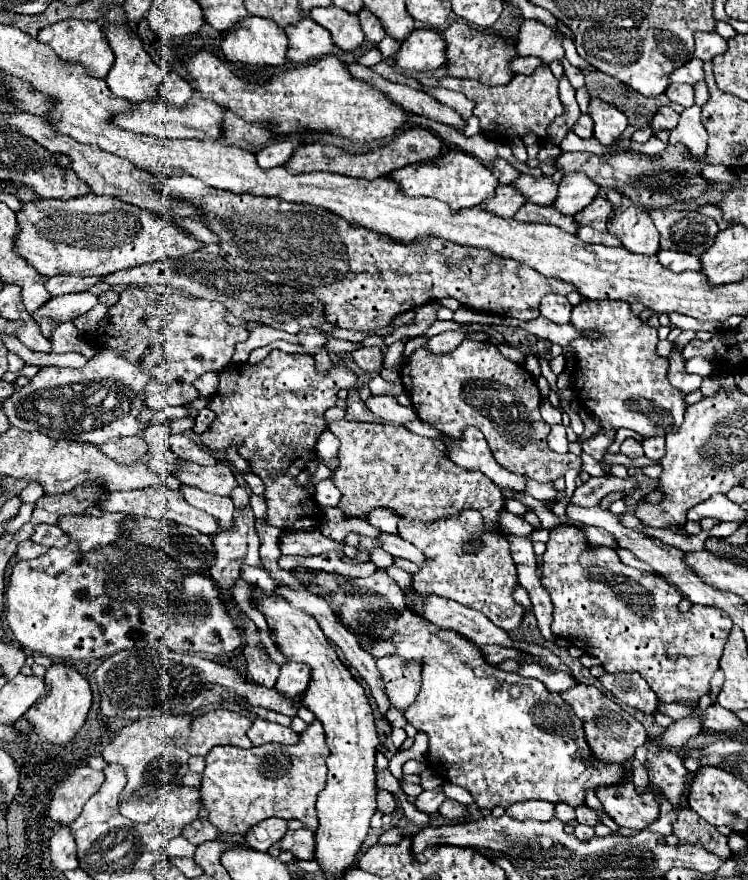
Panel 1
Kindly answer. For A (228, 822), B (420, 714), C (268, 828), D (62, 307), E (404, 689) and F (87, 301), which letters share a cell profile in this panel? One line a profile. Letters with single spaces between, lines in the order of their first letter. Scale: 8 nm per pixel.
A
B
C
D F
E

